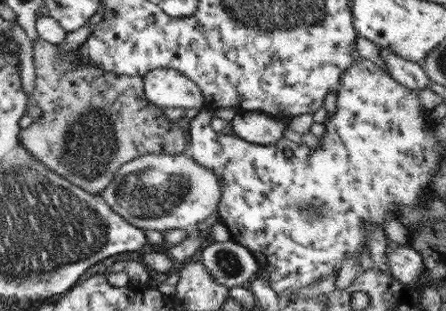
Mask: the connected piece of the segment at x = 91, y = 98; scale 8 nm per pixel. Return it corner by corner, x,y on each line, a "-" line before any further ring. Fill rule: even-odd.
40,38
32,43
32,98
41,115
17,136
27,153
48,171
96,195
108,186
122,164
136,156
184,152
180,118
162,115
162,108
146,100
140,75
105,74
75,58
75,51
66,53
66,59
58,63
56,47

